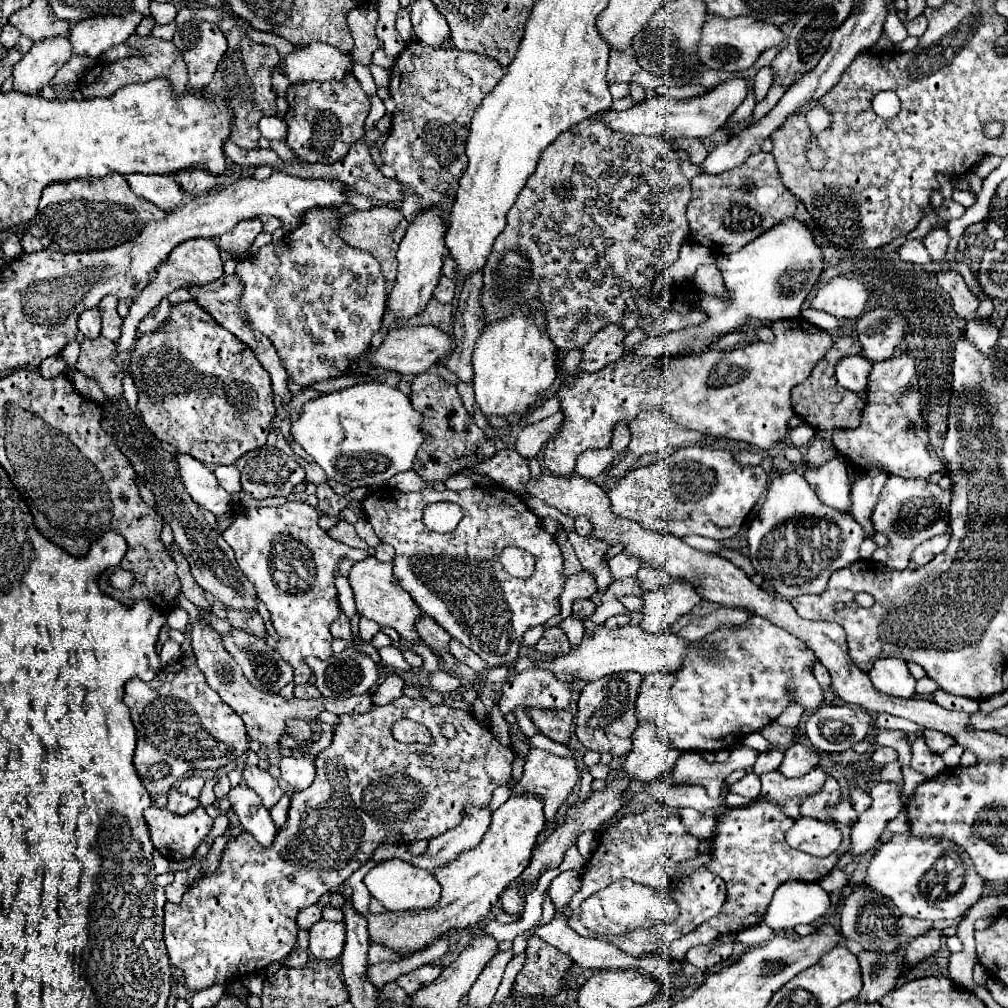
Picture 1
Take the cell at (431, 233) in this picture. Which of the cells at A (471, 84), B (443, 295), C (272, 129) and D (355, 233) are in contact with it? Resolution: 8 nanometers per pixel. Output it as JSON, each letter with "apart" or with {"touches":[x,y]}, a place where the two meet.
{"A":{"touches":[432,209]},"B":{"touches":[436,285]},"C":"apart","D":{"touches":[396,254]}}

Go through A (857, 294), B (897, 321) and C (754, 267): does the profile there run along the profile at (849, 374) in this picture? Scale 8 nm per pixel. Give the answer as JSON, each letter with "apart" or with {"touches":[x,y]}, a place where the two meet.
{"A":"apart","B":{"touches":[866,358]},"C":"apart"}

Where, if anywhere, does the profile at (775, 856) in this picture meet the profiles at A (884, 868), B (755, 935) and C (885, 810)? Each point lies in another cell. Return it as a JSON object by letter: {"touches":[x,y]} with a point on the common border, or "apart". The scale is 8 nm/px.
{"A":"apart","B":{"touches":[749,927]},"C":{"touches":[849,839]}}

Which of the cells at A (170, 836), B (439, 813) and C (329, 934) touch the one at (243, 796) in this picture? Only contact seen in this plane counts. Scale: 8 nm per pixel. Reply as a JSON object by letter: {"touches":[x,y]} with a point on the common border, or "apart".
{"A":"apart","B":{"touches":[258,842]},"C":"apart"}

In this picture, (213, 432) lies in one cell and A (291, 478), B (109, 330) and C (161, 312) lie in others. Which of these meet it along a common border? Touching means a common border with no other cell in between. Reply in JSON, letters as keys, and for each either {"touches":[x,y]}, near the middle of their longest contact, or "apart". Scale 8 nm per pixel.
{"A":{"touches":[246,452]},"B":"apart","C":{"touches":[161,323]}}

